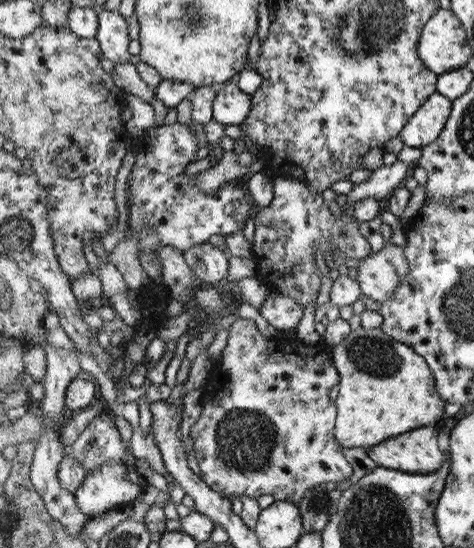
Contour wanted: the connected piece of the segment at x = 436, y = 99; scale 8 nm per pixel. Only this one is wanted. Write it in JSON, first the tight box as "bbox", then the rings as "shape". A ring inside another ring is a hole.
{"bbox":[399,93,453,148],"shape":[[[434,93],[423,103],[422,108],[399,135],[405,146],[423,148],[436,142],[446,129],[453,110],[453,101],[439,93]]]}

